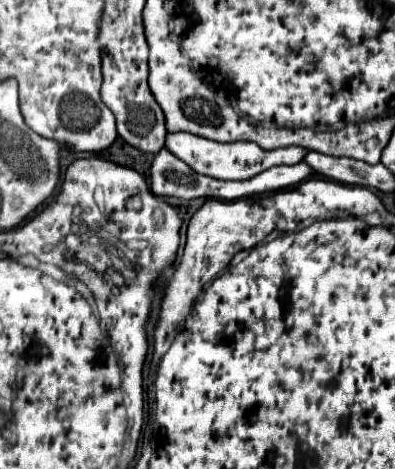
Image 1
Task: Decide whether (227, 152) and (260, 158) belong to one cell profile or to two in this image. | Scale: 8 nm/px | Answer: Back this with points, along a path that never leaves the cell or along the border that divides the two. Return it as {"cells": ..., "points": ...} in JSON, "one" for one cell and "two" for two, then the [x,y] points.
{"cells":"one","points":[[257,156]]}

